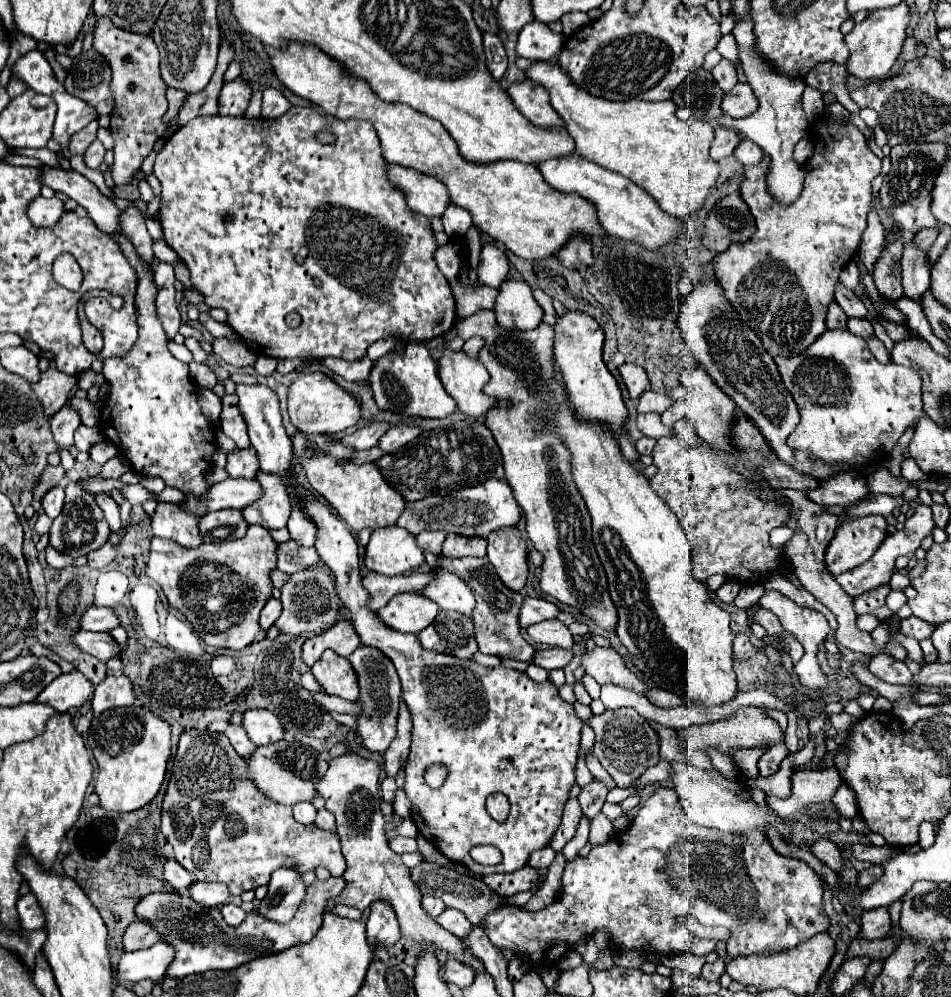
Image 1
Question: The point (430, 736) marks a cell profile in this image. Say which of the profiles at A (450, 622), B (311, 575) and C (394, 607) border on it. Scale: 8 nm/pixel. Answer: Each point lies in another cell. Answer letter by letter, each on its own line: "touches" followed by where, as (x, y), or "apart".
A: touches (441, 652)
B: touches (334, 585)
C: touches (393, 627)

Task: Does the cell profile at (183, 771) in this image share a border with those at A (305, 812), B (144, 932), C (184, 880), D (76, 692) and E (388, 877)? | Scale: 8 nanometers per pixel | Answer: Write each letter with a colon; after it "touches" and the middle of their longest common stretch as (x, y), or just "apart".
A: touches (299, 821)
B: apart
C: touches (184, 867)
D: apart
E: touches (341, 852)

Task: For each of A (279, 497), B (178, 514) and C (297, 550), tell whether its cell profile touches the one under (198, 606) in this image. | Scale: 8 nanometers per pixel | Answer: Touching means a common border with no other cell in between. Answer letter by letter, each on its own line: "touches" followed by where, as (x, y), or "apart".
A: touches (260, 525)
B: touches (176, 542)
C: touches (277, 555)

